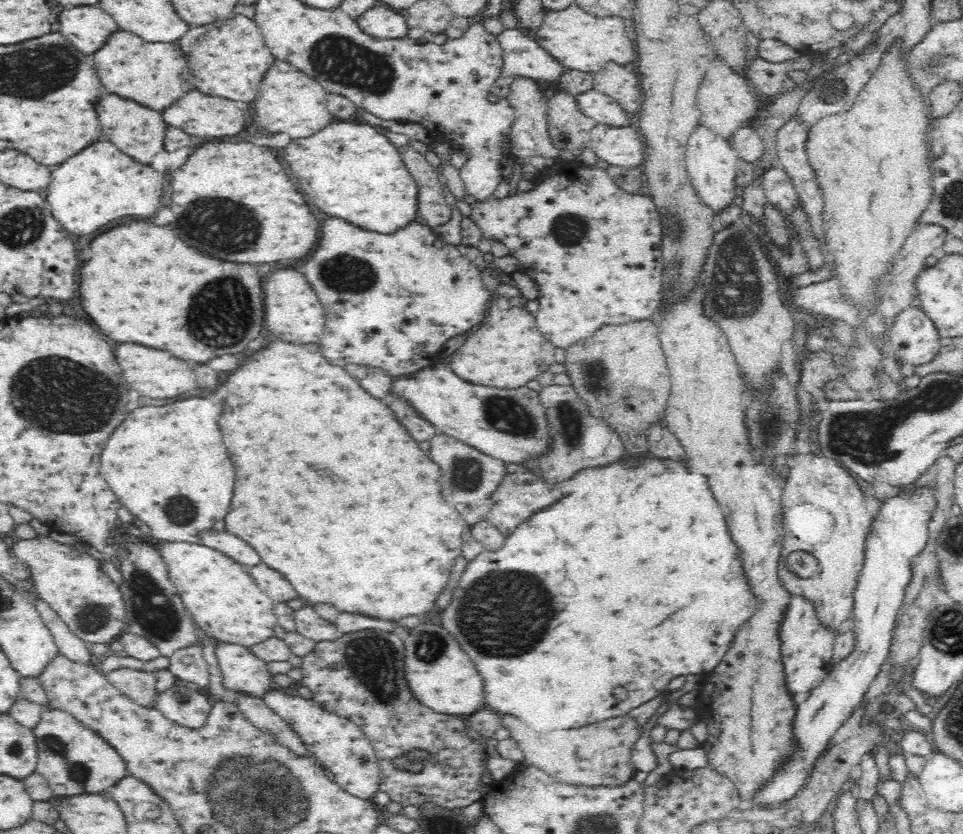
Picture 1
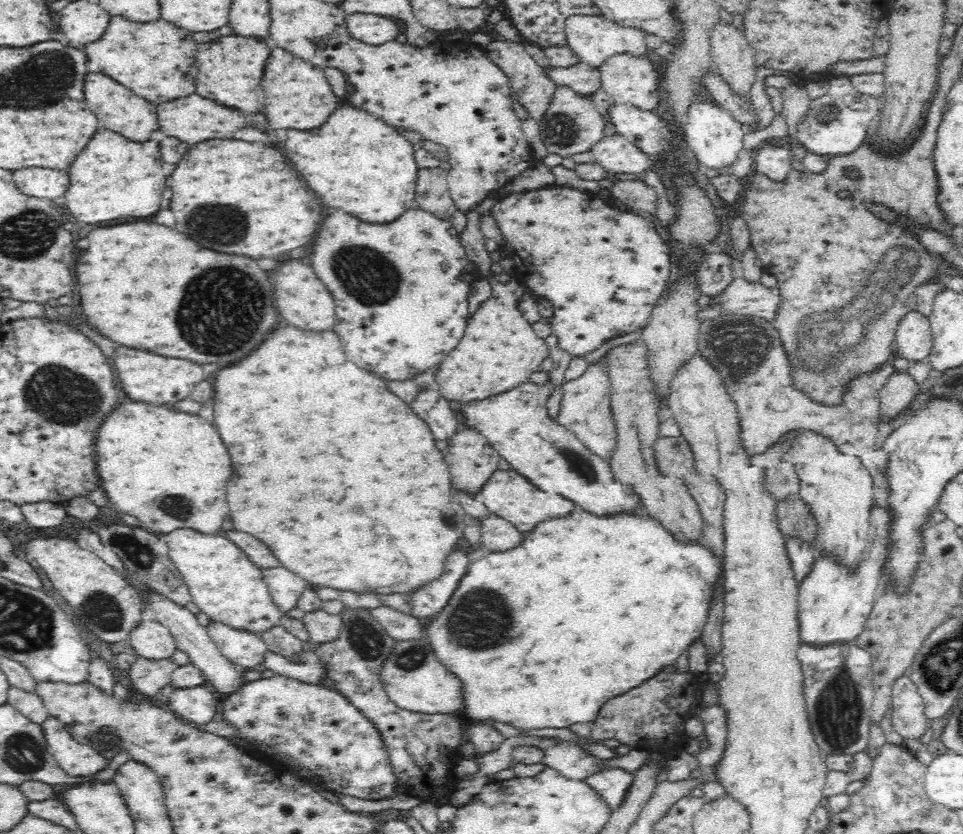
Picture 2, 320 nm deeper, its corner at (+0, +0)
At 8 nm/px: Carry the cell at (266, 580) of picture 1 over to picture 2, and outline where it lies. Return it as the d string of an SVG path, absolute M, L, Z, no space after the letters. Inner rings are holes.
M283 566L263 569L261 573L264 582L268 585L274 603L284 613L296 606L303 590L308 588L304 580Z

